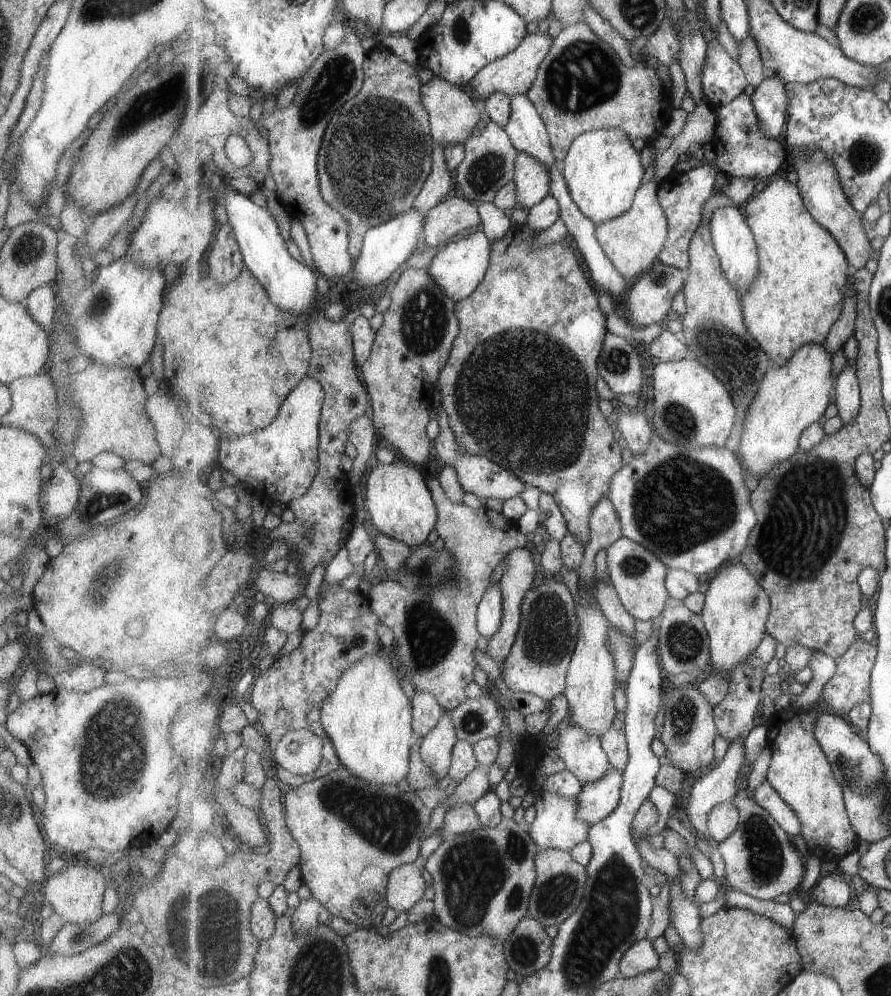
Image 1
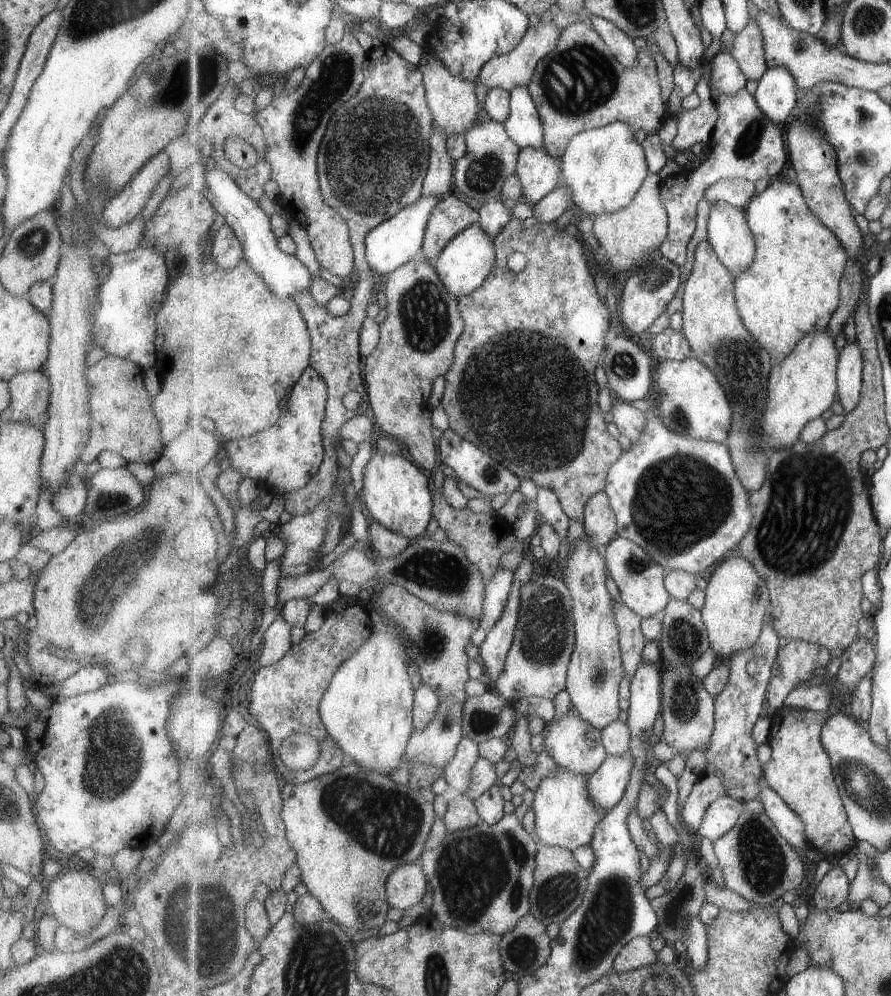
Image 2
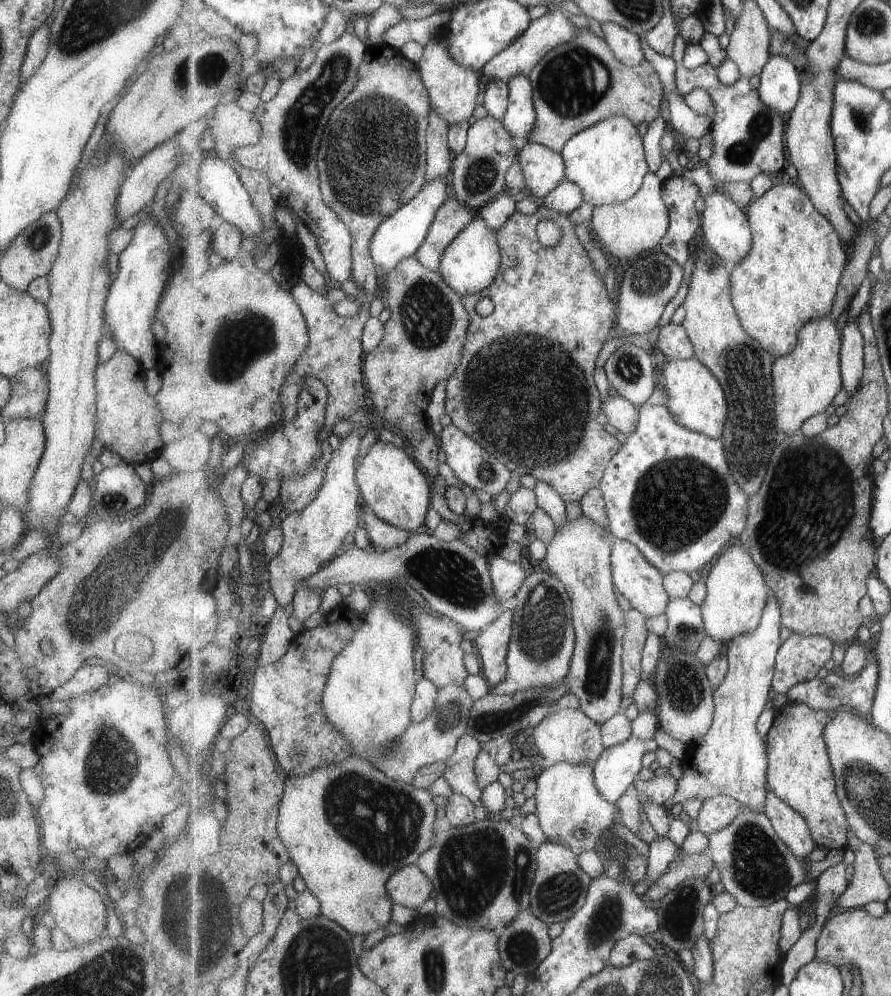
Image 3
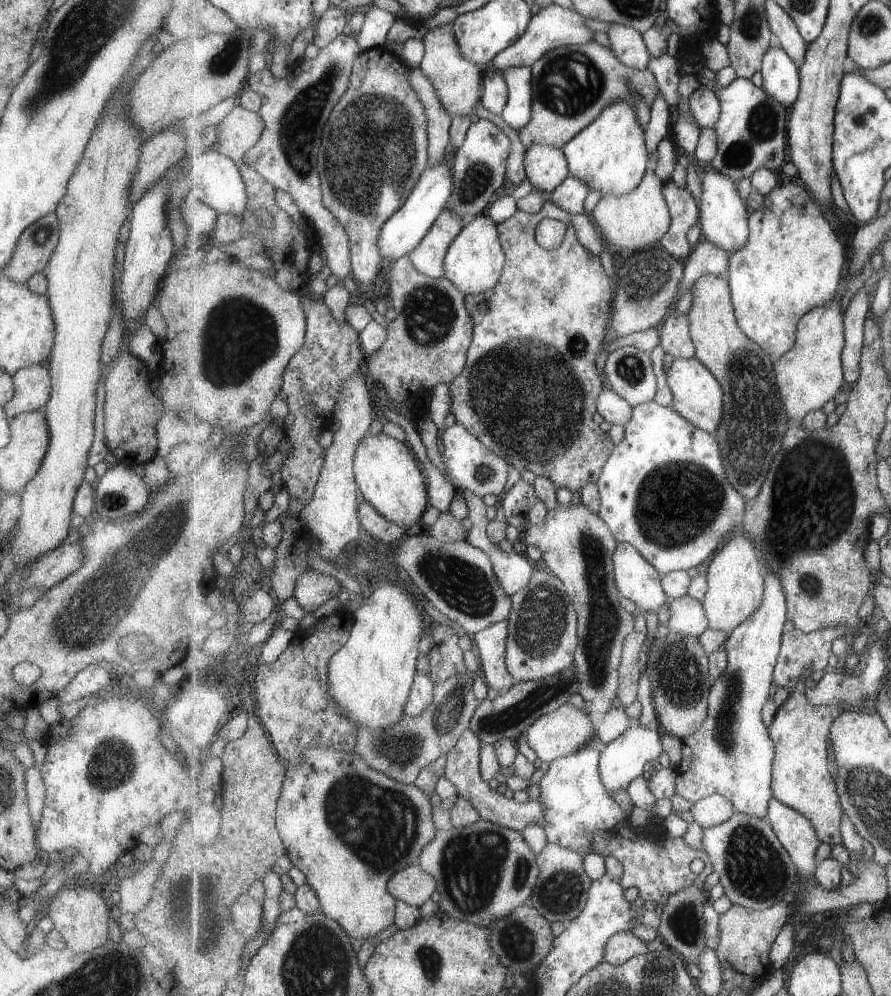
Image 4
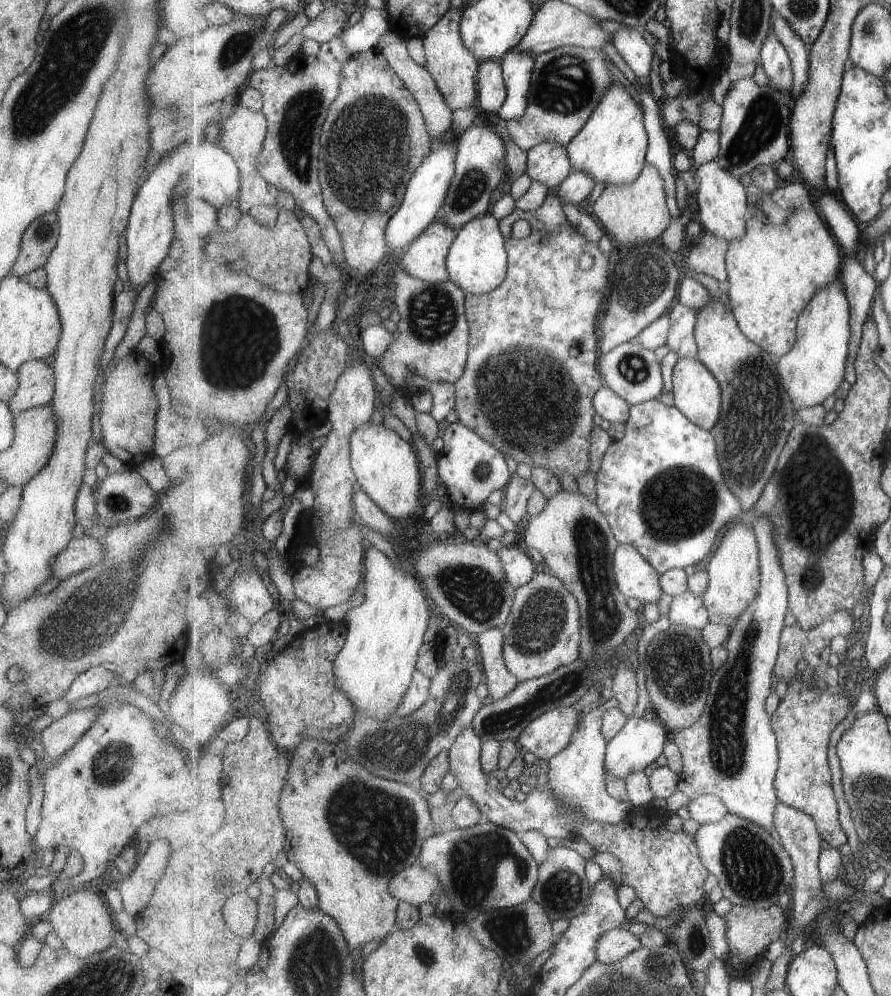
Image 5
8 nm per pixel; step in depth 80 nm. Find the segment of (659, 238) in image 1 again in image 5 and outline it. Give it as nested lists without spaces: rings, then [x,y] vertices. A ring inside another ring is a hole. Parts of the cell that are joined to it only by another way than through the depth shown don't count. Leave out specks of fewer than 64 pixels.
[[[647,162],[645,169],[641,170],[635,182],[607,185],[605,193],[601,194],[590,213],[602,226],[604,232],[621,244],[652,243],[659,236],[661,237],[674,222],[667,206],[665,184],[665,178],[657,170],[657,166]]]

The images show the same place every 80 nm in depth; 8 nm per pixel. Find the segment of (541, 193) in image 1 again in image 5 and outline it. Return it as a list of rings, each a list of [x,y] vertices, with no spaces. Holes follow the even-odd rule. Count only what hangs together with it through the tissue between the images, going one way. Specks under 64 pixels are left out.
[[[543,142],[528,152],[528,175],[531,180],[547,184],[552,192],[555,192],[574,170],[569,150],[563,144]]]

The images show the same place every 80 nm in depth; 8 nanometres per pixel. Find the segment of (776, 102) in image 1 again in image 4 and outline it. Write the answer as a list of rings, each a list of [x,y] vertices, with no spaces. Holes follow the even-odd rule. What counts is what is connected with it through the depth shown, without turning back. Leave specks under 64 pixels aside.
[[[775,43],[765,54],[762,88],[781,104],[792,108],[800,94],[800,68],[787,52]]]

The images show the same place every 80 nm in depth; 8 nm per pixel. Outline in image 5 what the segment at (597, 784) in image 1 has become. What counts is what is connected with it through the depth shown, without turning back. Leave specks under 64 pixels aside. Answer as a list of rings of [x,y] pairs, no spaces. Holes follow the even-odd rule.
[[[645,716],[630,717],[621,733],[609,741],[605,758],[606,773],[613,774],[615,778],[626,780],[627,776],[630,776],[633,772],[644,770],[649,764],[653,764],[663,754],[663,746],[669,738],[670,733],[662,722],[649,720]]]

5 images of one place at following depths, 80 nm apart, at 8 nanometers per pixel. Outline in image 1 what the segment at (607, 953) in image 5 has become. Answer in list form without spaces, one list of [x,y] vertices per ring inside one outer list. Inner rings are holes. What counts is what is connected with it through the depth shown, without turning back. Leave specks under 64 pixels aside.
[[[647,938],[637,940],[621,960],[619,966],[620,975],[624,978],[632,978],[639,974],[648,973],[659,968],[659,954],[655,952],[653,941]]]

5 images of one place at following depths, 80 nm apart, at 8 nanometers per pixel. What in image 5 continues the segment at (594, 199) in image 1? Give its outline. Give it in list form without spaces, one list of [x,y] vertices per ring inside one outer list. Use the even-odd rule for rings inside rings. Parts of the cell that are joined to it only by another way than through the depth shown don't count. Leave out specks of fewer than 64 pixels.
[[[614,79],[609,90],[605,90],[605,96],[599,100],[599,106],[593,110],[589,122],[567,146],[574,169],[583,170],[597,183],[605,182],[607,185],[635,182],[648,162],[646,157],[650,144],[643,108],[633,100],[629,90]]]

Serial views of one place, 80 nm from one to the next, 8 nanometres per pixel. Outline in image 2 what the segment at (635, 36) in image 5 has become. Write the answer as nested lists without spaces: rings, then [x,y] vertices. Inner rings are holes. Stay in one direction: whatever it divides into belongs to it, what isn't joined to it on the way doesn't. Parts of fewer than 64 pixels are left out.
[[[590,15],[590,22],[593,24],[592,28],[601,34],[601,38],[605,40],[620,64],[628,68],[638,65],[641,50],[638,49],[635,38],[631,38],[627,32],[609,20]]]

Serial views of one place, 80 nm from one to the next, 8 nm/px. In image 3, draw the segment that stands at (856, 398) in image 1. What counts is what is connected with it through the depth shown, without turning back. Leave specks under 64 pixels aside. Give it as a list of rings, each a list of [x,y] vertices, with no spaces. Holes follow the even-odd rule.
[[[861,313],[856,317],[849,318],[843,327],[841,373],[844,388],[849,396],[852,396],[859,390],[859,384],[863,381],[865,367],[865,338],[861,328],[859,328],[859,318],[861,318]]]

